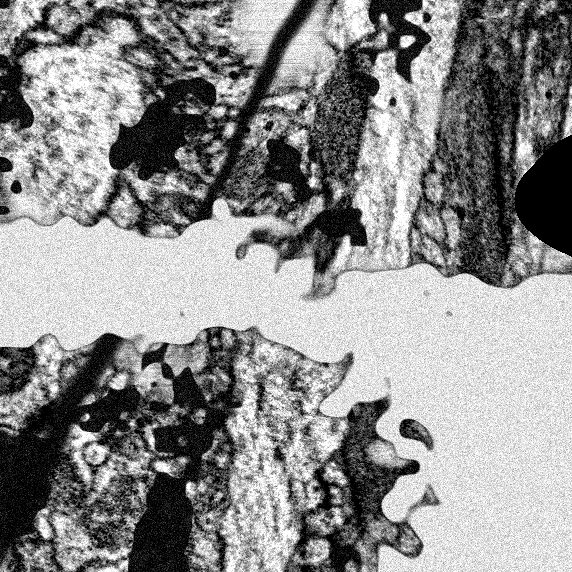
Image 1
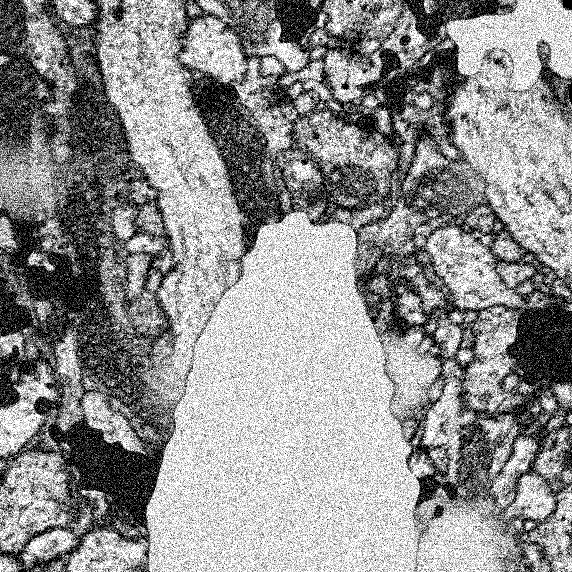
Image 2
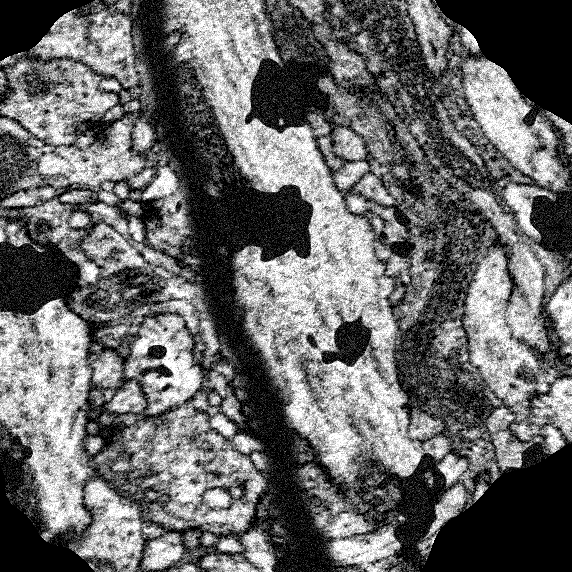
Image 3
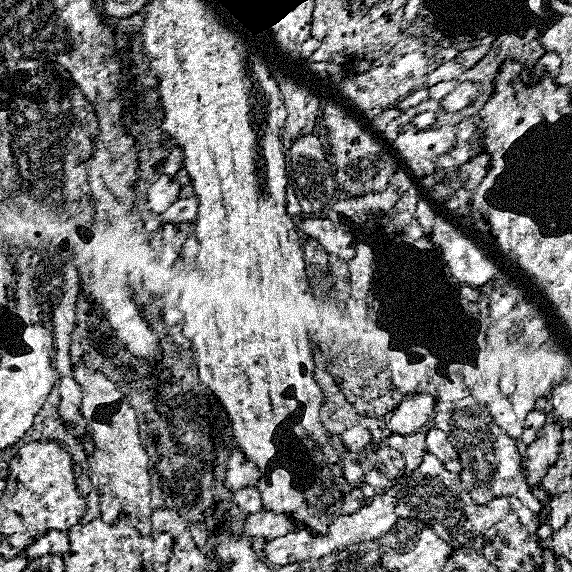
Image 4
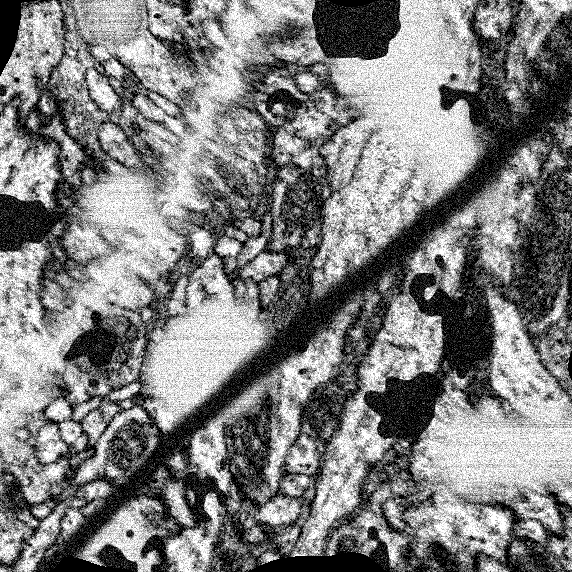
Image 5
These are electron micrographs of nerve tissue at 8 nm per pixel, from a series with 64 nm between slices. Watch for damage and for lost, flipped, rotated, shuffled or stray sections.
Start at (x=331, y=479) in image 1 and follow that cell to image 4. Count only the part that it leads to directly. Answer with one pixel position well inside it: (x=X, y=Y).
(x=239, y=474)

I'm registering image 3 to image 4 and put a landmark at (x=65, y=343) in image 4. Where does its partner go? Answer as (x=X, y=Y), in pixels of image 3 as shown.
(x=489, y=213)

